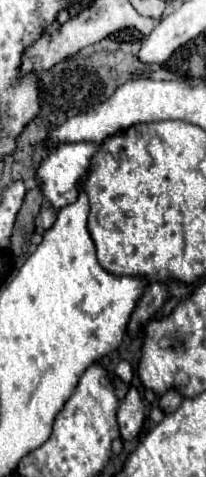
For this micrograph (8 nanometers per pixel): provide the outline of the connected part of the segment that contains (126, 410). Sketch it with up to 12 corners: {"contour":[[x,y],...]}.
{"contour":[[130,386],[118,408],[122,438],[136,440],[144,424],[140,392]]}

